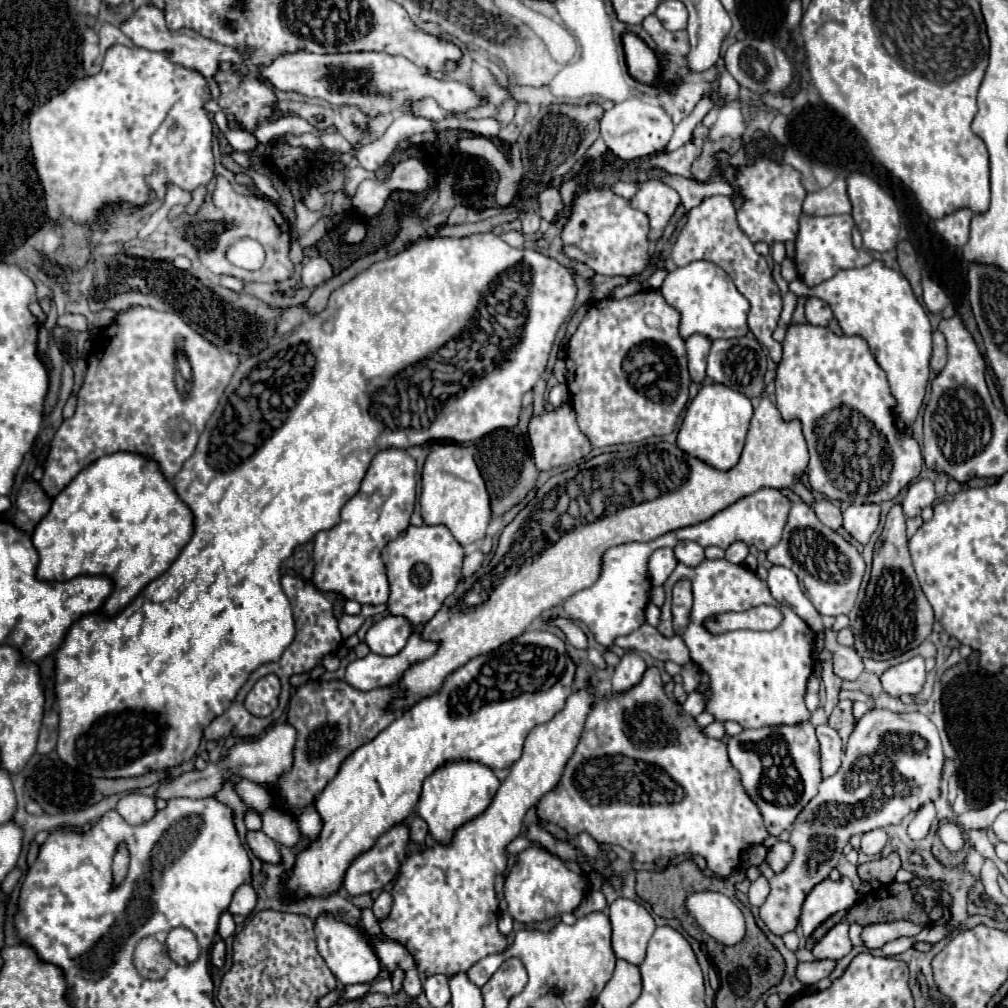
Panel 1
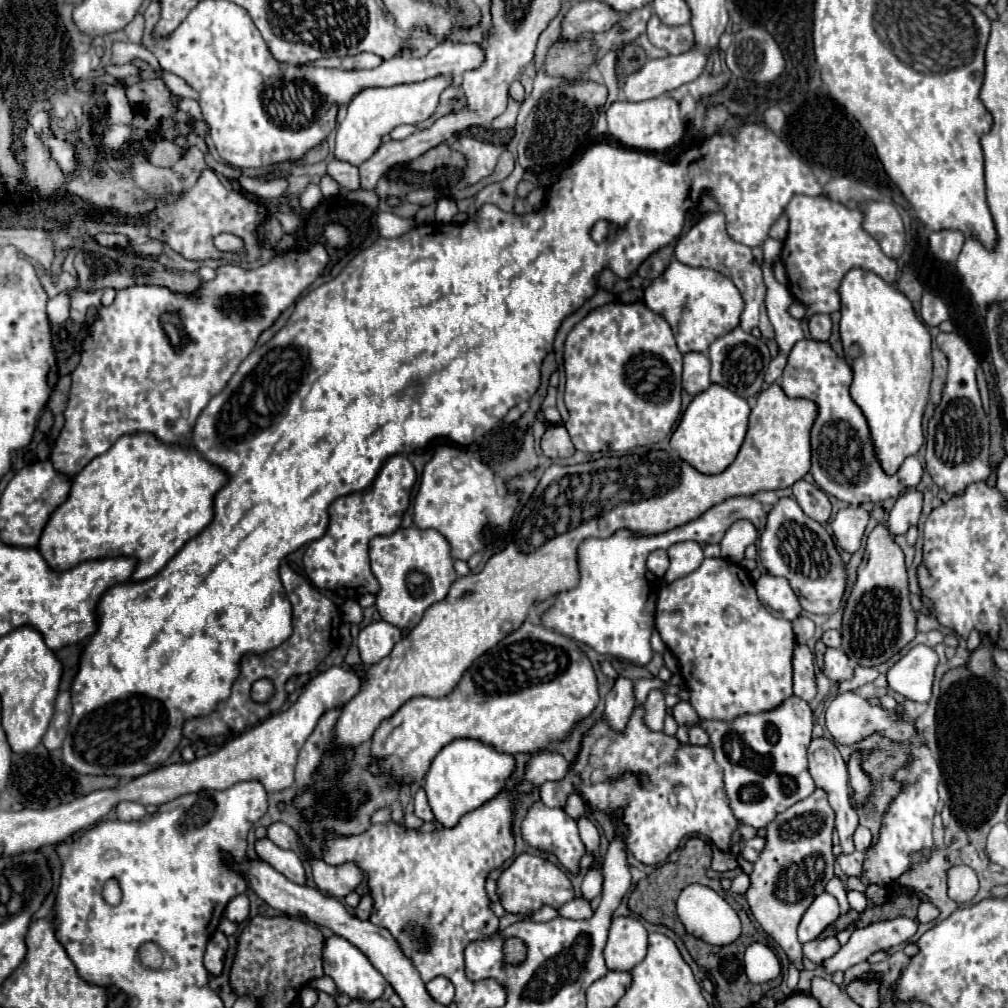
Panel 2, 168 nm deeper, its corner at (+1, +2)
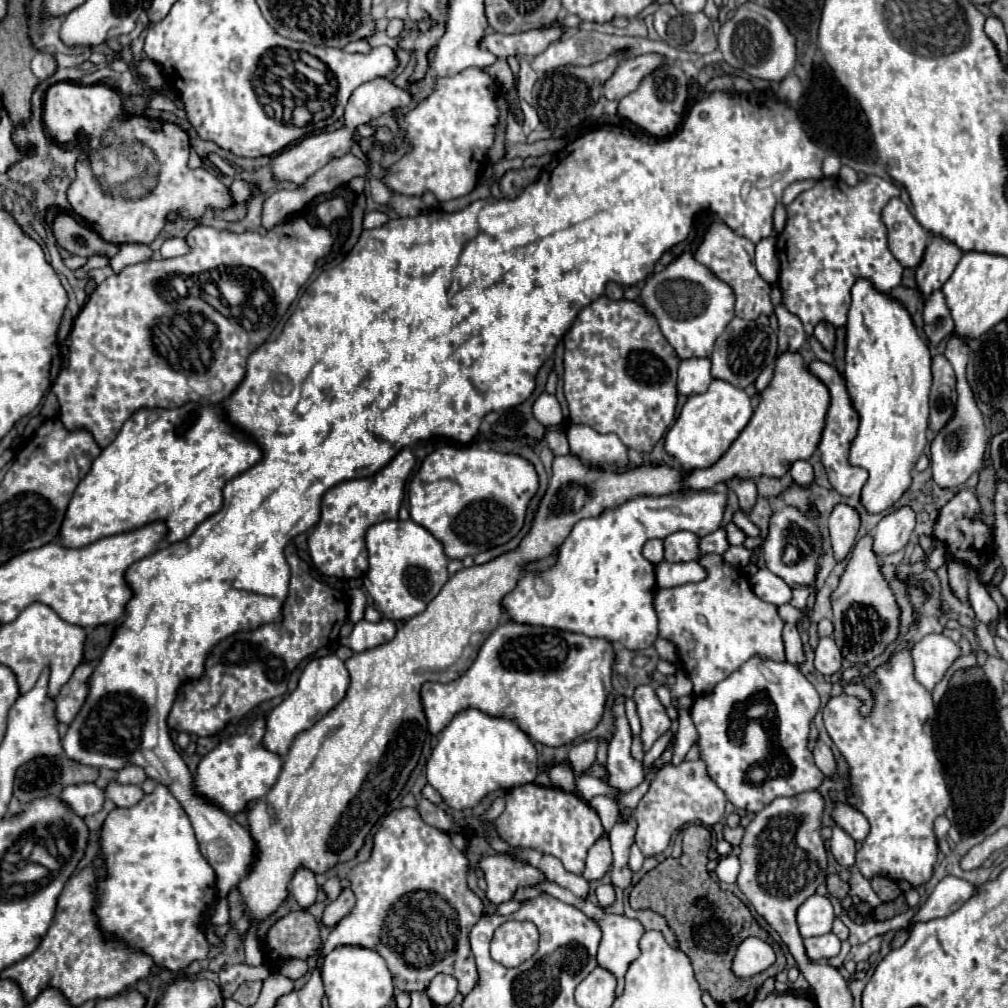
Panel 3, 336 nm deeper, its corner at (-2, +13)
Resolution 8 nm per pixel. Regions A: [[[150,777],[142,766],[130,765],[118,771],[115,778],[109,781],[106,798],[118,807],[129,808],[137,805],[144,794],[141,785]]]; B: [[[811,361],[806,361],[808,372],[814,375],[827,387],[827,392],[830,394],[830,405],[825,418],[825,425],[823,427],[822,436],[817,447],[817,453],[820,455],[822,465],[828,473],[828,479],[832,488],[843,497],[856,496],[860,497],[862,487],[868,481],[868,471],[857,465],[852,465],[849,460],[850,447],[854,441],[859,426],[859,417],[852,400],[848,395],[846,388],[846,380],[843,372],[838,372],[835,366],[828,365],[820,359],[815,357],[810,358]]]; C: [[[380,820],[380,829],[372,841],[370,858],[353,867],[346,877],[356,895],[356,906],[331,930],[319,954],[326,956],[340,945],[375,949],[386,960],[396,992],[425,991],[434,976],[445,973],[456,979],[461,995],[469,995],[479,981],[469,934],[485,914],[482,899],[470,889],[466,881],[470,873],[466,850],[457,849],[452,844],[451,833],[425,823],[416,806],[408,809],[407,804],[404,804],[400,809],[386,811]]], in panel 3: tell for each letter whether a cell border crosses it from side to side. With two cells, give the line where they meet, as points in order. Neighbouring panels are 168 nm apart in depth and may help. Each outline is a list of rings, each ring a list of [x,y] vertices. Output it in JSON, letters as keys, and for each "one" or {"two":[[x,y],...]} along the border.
{"A":{"two":[[114,779],[121,784],[137,784],[140,786]]},"B":"one","C":"one"}

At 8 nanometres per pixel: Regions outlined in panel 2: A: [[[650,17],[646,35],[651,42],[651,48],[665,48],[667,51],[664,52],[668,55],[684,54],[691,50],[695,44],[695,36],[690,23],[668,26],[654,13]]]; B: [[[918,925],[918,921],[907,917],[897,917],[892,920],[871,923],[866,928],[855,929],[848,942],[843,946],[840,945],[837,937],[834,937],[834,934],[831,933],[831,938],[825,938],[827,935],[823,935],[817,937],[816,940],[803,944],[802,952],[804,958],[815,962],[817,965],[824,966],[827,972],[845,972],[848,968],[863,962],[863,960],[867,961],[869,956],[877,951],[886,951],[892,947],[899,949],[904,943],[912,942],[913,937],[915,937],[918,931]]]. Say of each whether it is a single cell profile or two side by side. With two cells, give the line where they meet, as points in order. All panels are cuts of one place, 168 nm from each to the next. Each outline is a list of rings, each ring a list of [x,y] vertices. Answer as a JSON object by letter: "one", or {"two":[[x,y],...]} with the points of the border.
{"A":"one","B":{"two":[[841,946],[831,956],[821,964]]}}

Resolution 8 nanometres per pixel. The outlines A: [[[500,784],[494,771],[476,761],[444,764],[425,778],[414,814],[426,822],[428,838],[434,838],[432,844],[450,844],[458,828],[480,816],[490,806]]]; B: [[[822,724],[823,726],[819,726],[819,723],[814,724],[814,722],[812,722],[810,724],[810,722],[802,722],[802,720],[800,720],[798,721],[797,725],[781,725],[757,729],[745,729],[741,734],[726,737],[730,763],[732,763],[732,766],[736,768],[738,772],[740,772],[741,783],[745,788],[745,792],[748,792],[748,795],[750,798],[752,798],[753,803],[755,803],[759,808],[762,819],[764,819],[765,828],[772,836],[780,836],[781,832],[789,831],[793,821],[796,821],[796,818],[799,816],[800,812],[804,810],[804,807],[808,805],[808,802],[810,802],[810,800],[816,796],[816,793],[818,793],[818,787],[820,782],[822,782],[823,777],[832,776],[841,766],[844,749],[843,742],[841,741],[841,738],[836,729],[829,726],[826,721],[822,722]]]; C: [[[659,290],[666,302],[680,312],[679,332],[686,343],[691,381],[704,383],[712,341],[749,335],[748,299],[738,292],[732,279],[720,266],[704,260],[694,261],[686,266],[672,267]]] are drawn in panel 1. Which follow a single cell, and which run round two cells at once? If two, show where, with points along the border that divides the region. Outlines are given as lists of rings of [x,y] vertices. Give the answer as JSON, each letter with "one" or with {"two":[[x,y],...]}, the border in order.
{"A":"one","B":{"two":[[815,724],[814,732],[819,744],[820,773],[823,776]]},"C":{"two":[[685,339],[690,334],[696,332],[704,334],[711,341]]}}

